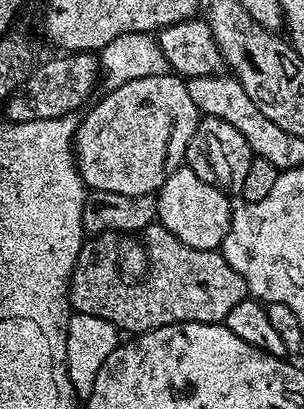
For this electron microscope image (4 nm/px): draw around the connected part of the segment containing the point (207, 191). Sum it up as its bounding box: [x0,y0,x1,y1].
[156,166,233,250]

